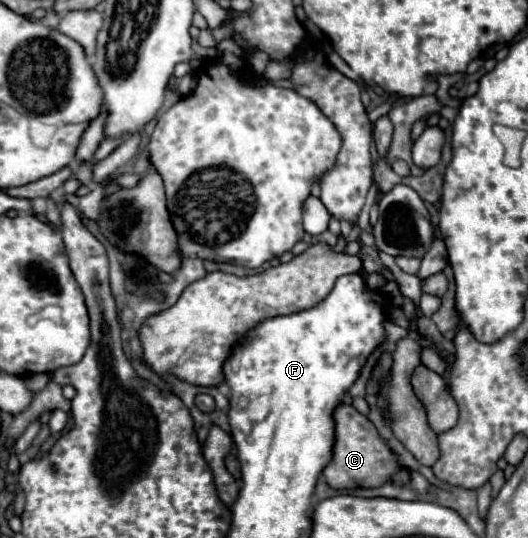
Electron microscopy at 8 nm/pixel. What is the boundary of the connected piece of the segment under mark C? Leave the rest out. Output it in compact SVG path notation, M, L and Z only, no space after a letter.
M339 403L333 411L335 419L335 443L333 443L333 457L323 469L325 481L333 489L353 489L353 487L379 487L387 481L393 483L407 483L409 473L399 471L397 457L387 449L383 439L377 435L375 427L367 421L365 415L361 415L351 405Z

